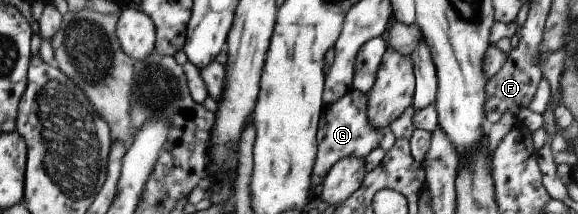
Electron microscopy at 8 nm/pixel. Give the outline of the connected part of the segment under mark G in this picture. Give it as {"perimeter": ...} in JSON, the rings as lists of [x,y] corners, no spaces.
{"perimeter":[[[351,89],[333,104],[323,106],[315,133],[317,150],[311,169],[311,184],[307,187],[312,192],[311,196],[316,195],[326,172],[339,159],[345,157],[364,158],[371,149],[378,146],[382,132],[373,128],[367,121],[365,101],[366,94]]]}

